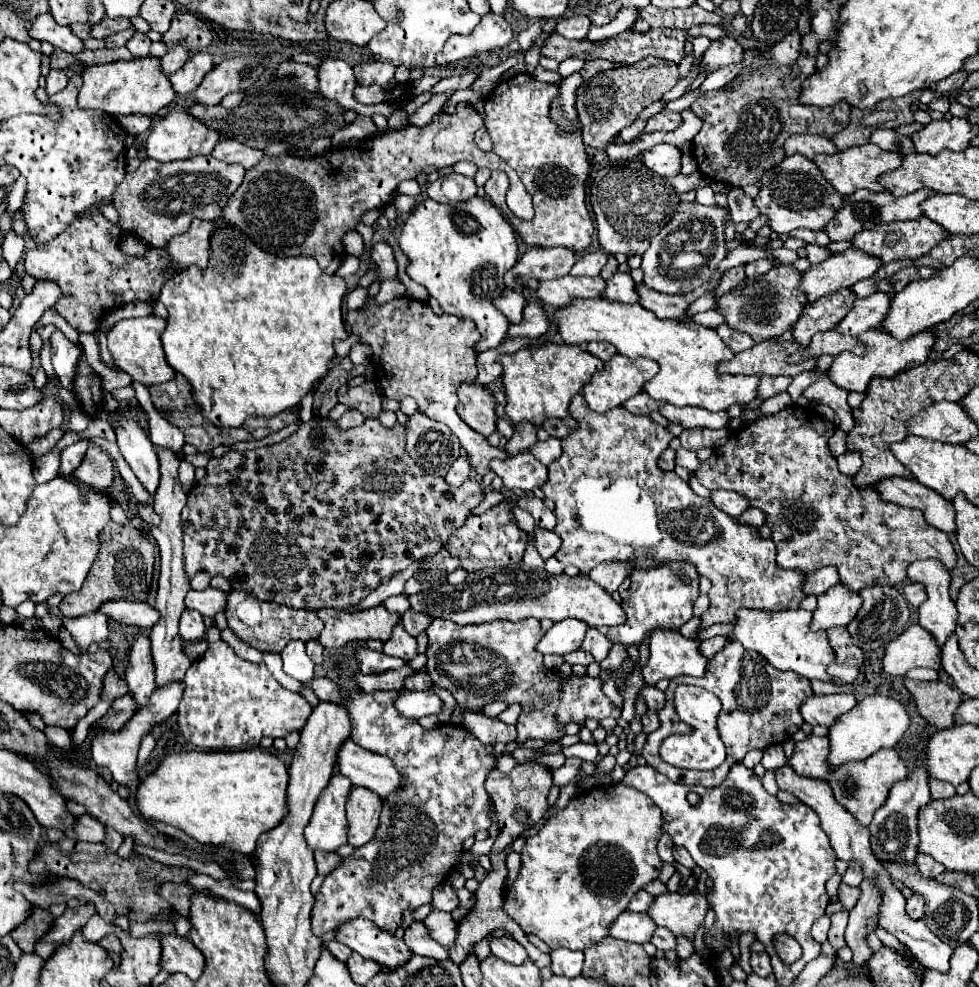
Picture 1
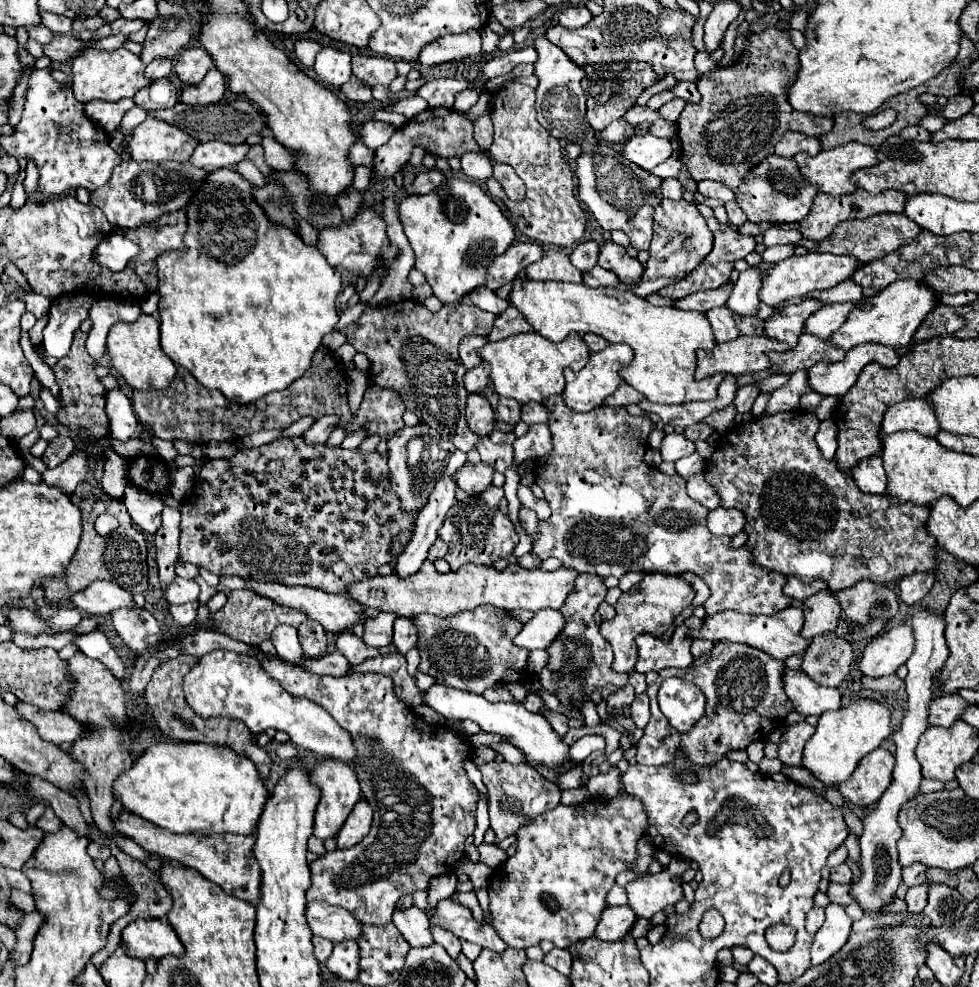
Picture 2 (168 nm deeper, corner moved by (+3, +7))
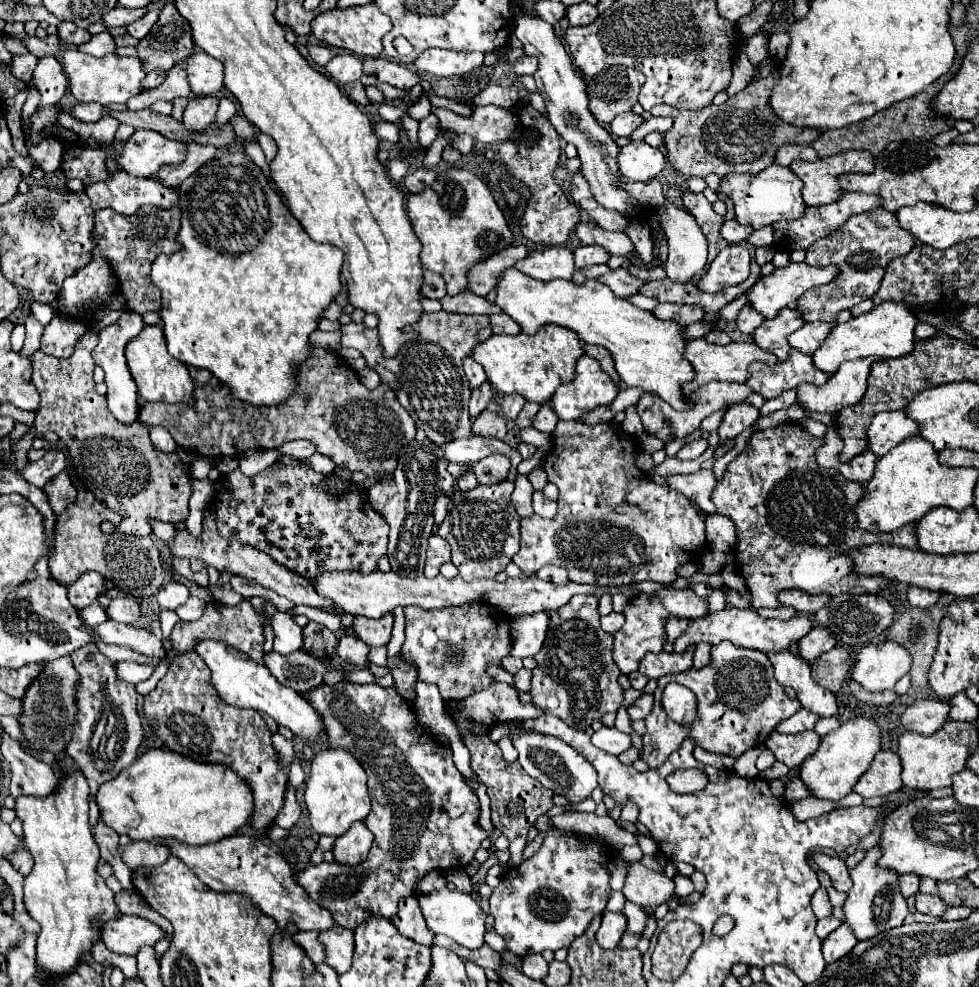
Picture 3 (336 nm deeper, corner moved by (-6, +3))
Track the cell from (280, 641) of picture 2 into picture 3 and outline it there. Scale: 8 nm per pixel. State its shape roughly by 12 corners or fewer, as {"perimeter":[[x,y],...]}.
{"perimeter":[[276,612],[274,652],[286,656],[302,648],[302,628],[290,614]]}

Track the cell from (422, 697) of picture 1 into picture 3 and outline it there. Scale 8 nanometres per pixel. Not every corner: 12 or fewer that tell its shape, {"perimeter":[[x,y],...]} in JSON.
{"perimeter":[[512,726],[518,762],[568,804],[598,786],[572,746]]}

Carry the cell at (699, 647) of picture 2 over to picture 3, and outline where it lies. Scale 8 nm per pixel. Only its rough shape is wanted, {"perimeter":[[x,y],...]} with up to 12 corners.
{"perimeter":[[700,642],[694,650],[692,668],[704,668],[710,660],[710,644]]}

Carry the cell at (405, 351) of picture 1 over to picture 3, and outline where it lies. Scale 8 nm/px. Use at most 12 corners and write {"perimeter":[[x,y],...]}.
{"perimeter":[[422,314],[396,358],[376,328],[356,348],[434,444],[472,436],[462,360],[488,316]]}

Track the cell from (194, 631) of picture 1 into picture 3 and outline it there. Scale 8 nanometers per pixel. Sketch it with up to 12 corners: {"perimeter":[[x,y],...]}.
{"perimeter":[[190,596],[176,614],[192,622],[204,614],[204,600]]}

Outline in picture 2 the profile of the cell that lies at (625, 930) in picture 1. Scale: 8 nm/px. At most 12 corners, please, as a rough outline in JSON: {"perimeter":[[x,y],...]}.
{"perimeter":[[629,906],[603,910],[595,936],[621,940],[637,914]]}

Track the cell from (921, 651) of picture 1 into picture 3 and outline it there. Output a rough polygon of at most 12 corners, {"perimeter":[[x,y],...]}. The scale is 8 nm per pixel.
{"perimeter":[[884,640],[856,654],[850,678],[870,692],[894,688],[912,658]]}

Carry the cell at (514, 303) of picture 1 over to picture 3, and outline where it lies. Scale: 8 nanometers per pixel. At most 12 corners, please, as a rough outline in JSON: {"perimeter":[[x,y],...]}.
{"perimeter":[[472,292],[446,296],[444,310],[498,314],[492,302]]}

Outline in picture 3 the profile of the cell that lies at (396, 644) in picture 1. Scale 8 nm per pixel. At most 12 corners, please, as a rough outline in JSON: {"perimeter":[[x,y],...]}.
{"perimeter":[[354,618],[352,630],[368,646],[386,646],[392,618]]}

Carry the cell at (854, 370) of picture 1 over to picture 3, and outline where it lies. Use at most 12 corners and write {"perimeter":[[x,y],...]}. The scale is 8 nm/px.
{"perimeter":[[872,362],[840,366],[822,388],[800,384],[796,402],[806,412],[836,414],[866,392]]}

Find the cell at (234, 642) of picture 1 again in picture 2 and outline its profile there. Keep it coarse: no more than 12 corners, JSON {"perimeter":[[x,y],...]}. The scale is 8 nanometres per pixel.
{"perimeter":[[263,670],[351,732],[371,832],[307,900],[389,924],[465,854],[469,742],[383,674]]}

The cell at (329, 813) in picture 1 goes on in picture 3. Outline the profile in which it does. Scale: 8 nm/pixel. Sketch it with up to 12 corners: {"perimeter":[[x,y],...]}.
{"perimeter":[[344,748],[312,758],[306,808],[342,836],[370,812],[366,772]]}

